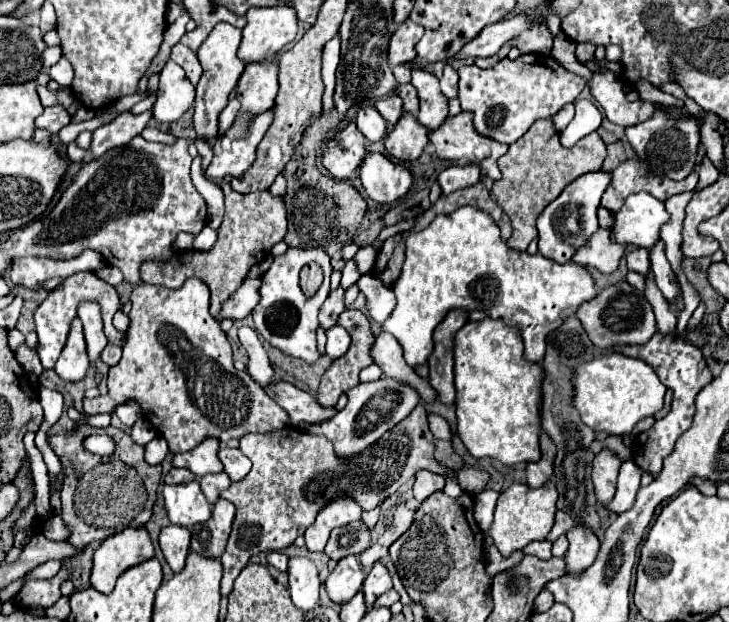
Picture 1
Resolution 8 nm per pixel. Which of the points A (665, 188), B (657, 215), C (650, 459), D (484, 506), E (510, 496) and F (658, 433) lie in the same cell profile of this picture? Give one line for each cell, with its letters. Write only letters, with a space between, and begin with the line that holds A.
A
B
C F
D
E

